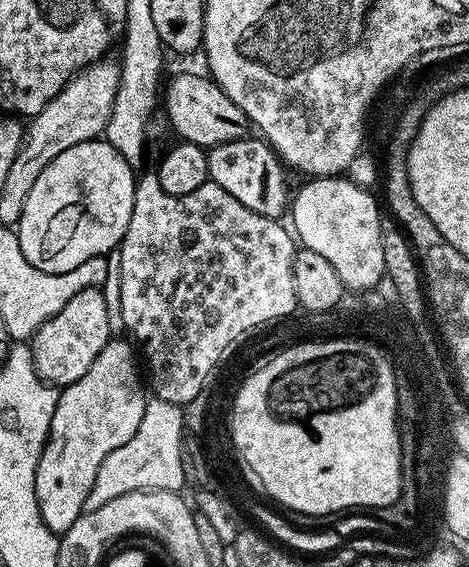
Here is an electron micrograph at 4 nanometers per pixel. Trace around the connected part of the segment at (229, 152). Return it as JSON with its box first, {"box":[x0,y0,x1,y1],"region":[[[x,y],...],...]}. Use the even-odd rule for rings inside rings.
{"box":[208,137,288,220],"region":[[[247,137],[209,148],[208,169],[209,182],[227,191],[231,199],[240,201],[240,205],[244,205],[252,213],[276,220],[281,220],[287,214],[288,191],[286,195],[286,179],[282,173],[284,167],[265,139]],[[266,183],[270,186],[270,199],[266,199]]]}

